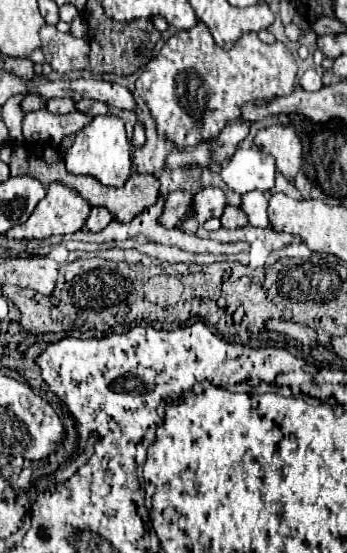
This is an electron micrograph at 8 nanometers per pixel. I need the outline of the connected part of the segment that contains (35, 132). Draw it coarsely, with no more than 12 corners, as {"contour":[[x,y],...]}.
{"contour":[[41,108],[23,118],[29,144],[59,144],[91,118],[83,112],[51,114]]}

